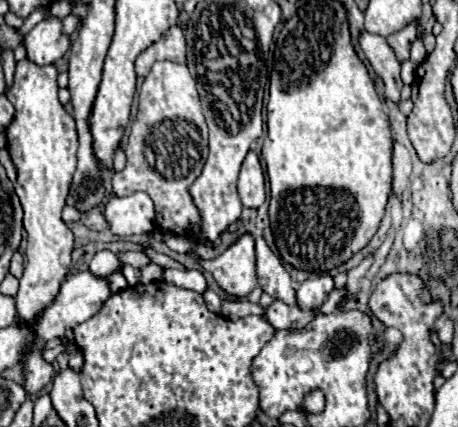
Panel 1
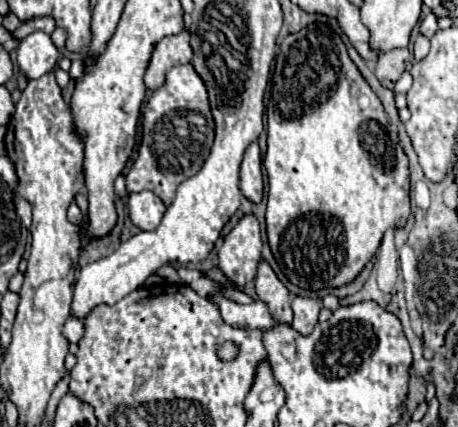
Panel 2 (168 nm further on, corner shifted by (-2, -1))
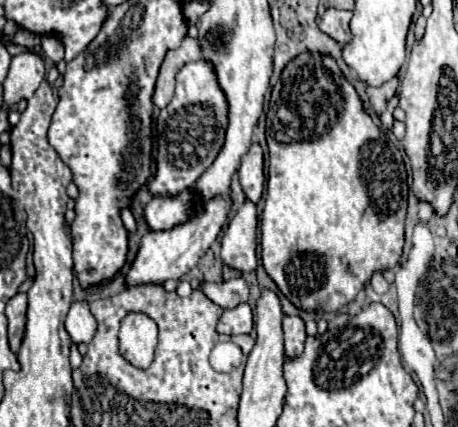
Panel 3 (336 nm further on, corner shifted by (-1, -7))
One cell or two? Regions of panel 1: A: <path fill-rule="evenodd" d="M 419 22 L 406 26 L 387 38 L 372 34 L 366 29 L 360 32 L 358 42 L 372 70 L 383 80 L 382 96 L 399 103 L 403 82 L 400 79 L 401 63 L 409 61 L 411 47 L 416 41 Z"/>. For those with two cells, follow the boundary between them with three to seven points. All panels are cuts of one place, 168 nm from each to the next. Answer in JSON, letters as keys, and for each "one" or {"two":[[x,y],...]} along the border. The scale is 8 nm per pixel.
{"A":{"two":[[386,38],[395,58],[400,63]]}}

